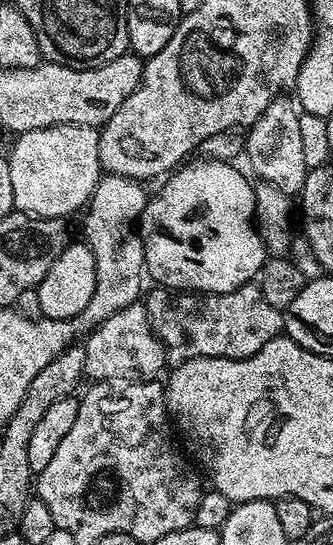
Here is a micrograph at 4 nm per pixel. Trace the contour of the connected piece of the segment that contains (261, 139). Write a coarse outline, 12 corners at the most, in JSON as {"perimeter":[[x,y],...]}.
{"perimeter":[[279,96],[244,134],[244,160],[267,184],[300,192],[302,112]]}

